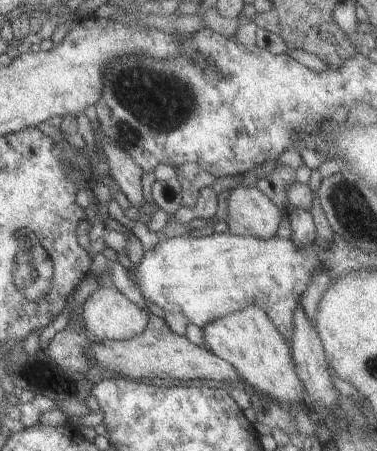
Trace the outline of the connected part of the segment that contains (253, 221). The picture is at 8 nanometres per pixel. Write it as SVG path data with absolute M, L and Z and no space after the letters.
M238 185L227 198L228 232L233 235L271 238L277 235L279 224L287 215L275 206L257 187Z

